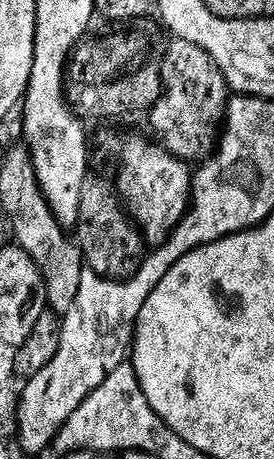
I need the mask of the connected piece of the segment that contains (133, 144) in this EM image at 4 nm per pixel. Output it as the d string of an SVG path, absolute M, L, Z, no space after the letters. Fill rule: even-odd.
M122 135L111 141L110 151L118 158L116 190L122 206L141 231L143 240L157 245L166 242L190 209L192 171L157 142L149 141L142 135Z

